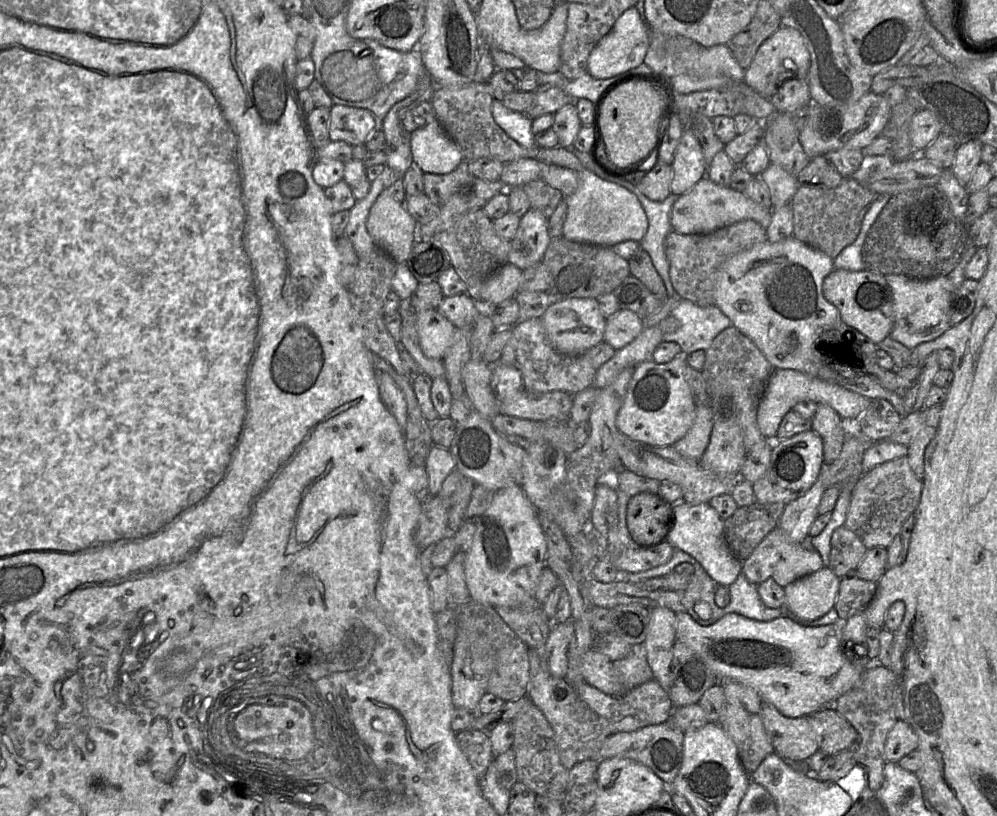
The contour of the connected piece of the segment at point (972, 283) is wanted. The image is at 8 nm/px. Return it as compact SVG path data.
M965 279L953 290L946 315L951 327L968 318L975 308L979 283L977 280Z

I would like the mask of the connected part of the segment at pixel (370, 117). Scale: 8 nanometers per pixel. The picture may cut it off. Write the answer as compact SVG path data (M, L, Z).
M333 105L329 112L330 141L341 141L351 146L364 144L377 129L377 117L367 109Z

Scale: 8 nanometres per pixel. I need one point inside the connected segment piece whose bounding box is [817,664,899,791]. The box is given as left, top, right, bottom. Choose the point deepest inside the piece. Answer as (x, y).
(870, 707)

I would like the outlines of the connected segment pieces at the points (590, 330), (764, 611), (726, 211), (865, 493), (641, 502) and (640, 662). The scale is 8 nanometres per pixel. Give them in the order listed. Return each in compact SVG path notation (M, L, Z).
M570 298L555 302L540 318L552 346L566 355L584 354L604 339L606 319L595 298Z
M744 574L729 585L729 604L721 608L716 604L714 592L702 592L701 600L708 603L712 610L712 616L707 621L700 623L711 625L728 613L736 613L746 618L757 621L770 621L782 616L780 608L769 608L760 599L756 585L750 583Z
M707 177L690 191L679 196L673 204L670 222L672 231L680 234L708 234L736 222L751 219L766 229L771 222L772 208L766 208L729 186L713 183Z
M906 457L879 465L857 480L844 526L854 532L867 549L886 548L900 534L908 517L915 512L921 491L922 482L913 473Z
M640 492L627 504L626 522L632 539L641 546L655 546L667 541L672 526L673 505L663 500L658 493Z
M641 643L632 646L626 657L612 661L612 664L616 674L621 675L621 680L627 689L654 678L646 660L644 646Z

